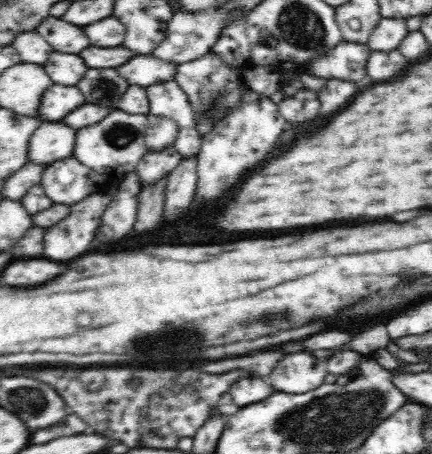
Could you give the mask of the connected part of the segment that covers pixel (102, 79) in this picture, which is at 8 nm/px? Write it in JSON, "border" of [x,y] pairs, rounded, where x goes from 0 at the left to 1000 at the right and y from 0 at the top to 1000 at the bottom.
{"border":[[[206,152],[178,192],[201,227],[266,236],[299,187],[266,152]]]}

